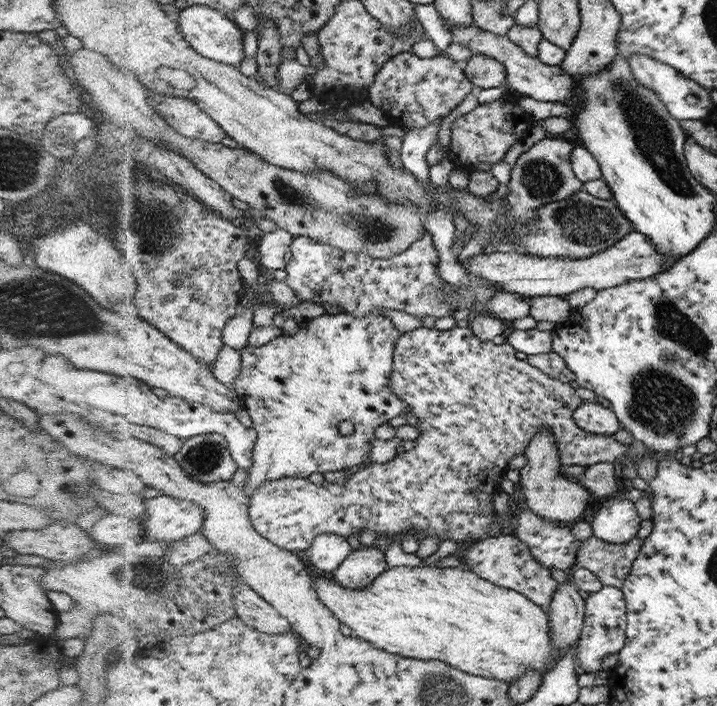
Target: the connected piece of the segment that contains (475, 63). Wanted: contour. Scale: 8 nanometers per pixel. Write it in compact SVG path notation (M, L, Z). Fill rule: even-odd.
M473 55L466 61L463 71L478 90L502 86L506 83L508 76L508 71L500 60L484 55Z

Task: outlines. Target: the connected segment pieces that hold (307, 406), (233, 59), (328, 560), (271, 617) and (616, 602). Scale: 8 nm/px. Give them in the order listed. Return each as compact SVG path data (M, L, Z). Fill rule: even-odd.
M344 311L335 315L324 313L315 319L304 320L300 325L295 335L282 335L264 346L250 345L240 352L242 369L232 387L246 401L253 427L259 432L249 480L249 487L254 491L270 480L287 476L308 479L316 472L324 474L347 470L350 473L365 467L372 462L371 442L378 439L375 430L398 414L409 411L409 405L390 387L396 342L403 333L394 327L388 317L374 313L356 316ZM344 420L355 425L355 432L351 435L340 432L340 424Z
M189 4L187 8L181 11L178 18L181 31L185 33L185 37L198 52L212 60L234 66L239 66L241 62L244 62L244 58L246 58L246 30L234 20L233 16L228 16L208 5Z
M321 534L306 556L325 574L334 574L354 552L352 544L339 534Z
M244 580L237 584L235 608L250 626L270 634L286 634L293 624L269 600Z
M603 586L596 592L583 593L585 596L585 621L578 639L576 663L584 668L585 673L595 673L600 670L600 660L606 654L620 652L625 646L626 635L626 607L625 593L620 588Z

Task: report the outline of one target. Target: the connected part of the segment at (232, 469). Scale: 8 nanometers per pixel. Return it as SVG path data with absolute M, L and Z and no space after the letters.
M219 432L186 440L184 448L175 457L194 480L203 483L232 481L240 469L227 436Z

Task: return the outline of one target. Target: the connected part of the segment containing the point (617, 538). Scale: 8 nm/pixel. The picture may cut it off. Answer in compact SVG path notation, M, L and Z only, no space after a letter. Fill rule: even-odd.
M626 495L616 496L598 508L596 516L592 518L593 535L609 543L628 543L636 539L636 532L640 528L640 516L634 508L634 502Z

